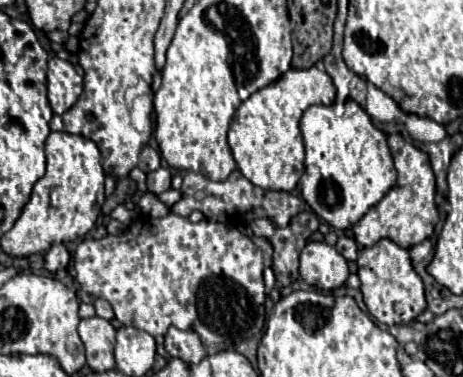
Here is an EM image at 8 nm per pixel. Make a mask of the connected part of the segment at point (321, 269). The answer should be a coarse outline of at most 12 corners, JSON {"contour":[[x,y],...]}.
{"contour":[[310,241],[300,277],[316,289],[346,283],[348,265],[332,245]]}

